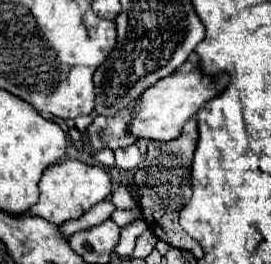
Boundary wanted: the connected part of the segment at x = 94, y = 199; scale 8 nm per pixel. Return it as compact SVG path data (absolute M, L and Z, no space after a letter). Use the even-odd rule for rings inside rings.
M64 159L64 161L58 161L56 165L48 167L42 173L40 201L30 209L30 213L60 227L62 223L66 223L70 219L80 219L92 205L100 203L110 193L112 193L112 183L110 183L110 175L106 173L106 169L90 167L80 161L72 161L72 159Z

